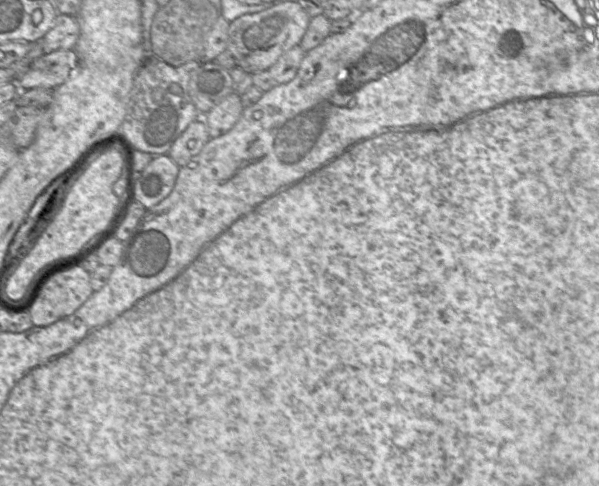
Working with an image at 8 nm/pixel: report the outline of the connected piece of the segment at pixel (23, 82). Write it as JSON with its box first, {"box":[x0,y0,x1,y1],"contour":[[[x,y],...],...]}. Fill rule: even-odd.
{"box":[18,49,78,89],"contour":[[[74,49],[45,53],[34,60],[29,69],[18,79],[18,89],[56,88],[64,83],[78,64]]]}

